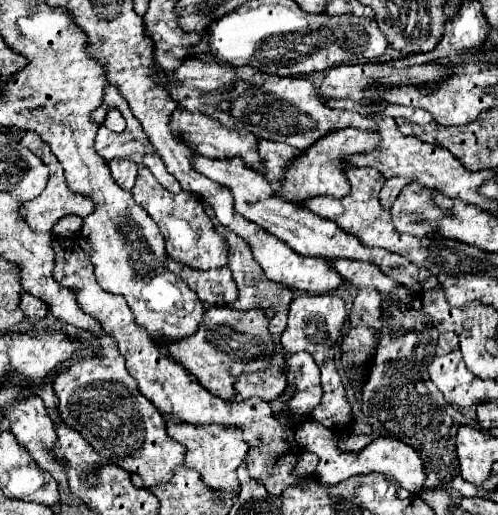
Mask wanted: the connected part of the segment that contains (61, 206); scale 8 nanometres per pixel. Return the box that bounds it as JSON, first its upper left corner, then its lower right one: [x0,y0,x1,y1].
[19,130,93,232]

